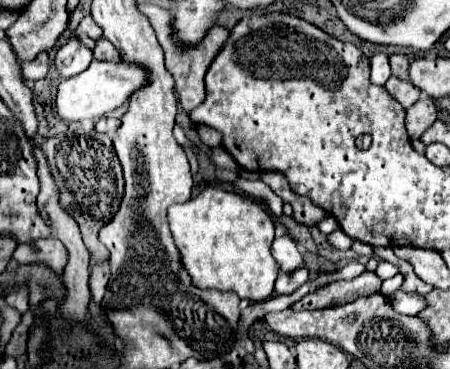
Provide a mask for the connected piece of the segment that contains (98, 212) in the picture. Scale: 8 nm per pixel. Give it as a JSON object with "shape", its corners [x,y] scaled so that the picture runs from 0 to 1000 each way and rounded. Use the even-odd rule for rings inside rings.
{"shape":[[[158,344],[149,360],[104,377],[91,404],[100,404],[118,485],[136,512],[136,556],[144,556],[144,566],[153,566],[153,577],[162,577],[167,599],[180,610],[184,659],[202,686],[202,713],[238,707],[242,680],[216,648],[216,631],[251,593],[273,534],[273,463],[247,377],[216,355],[189,360],[180,344]]]}

